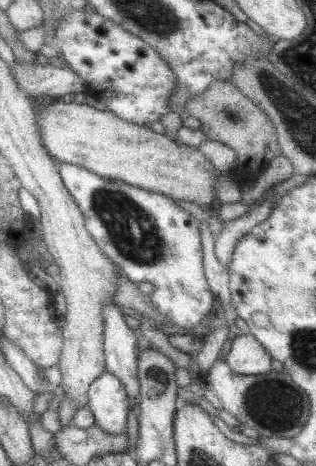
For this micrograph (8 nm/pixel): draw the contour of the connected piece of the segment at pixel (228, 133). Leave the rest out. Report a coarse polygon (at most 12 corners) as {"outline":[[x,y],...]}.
{"outline":[[234,82],[186,103],[210,141],[234,150],[247,186],[282,155],[275,124]]}

